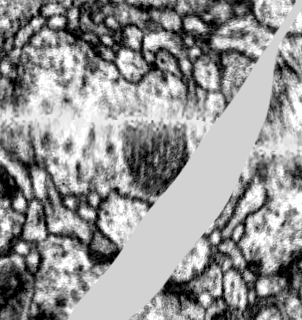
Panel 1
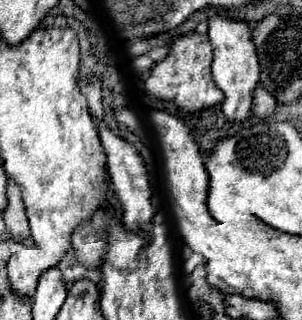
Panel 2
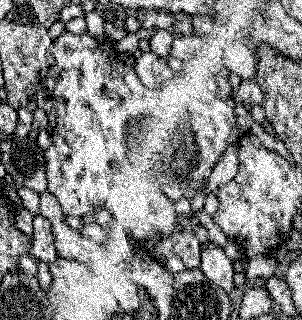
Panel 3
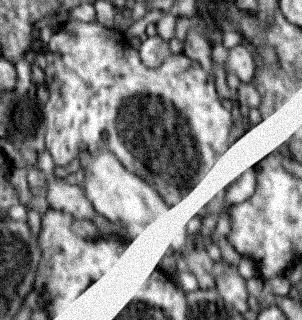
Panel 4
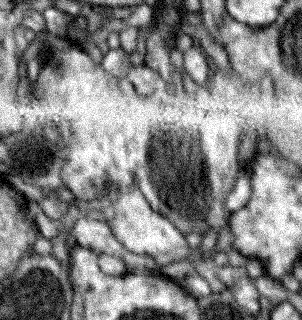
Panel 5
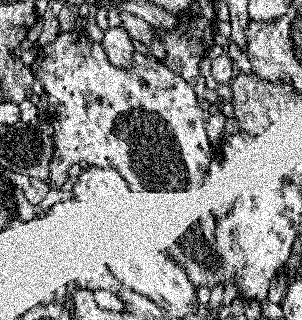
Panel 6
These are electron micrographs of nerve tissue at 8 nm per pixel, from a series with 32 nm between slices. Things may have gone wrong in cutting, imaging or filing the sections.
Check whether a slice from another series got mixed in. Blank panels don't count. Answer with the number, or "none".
2

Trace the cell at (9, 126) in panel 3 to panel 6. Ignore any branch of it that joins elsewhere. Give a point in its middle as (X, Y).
(7, 114)

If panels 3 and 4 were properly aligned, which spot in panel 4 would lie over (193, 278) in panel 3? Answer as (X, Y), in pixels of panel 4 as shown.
(207, 296)

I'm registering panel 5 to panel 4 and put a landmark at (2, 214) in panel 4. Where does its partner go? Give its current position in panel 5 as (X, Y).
(29, 252)

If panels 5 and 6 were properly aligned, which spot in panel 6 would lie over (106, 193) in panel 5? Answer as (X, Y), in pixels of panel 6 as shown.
(80, 175)

